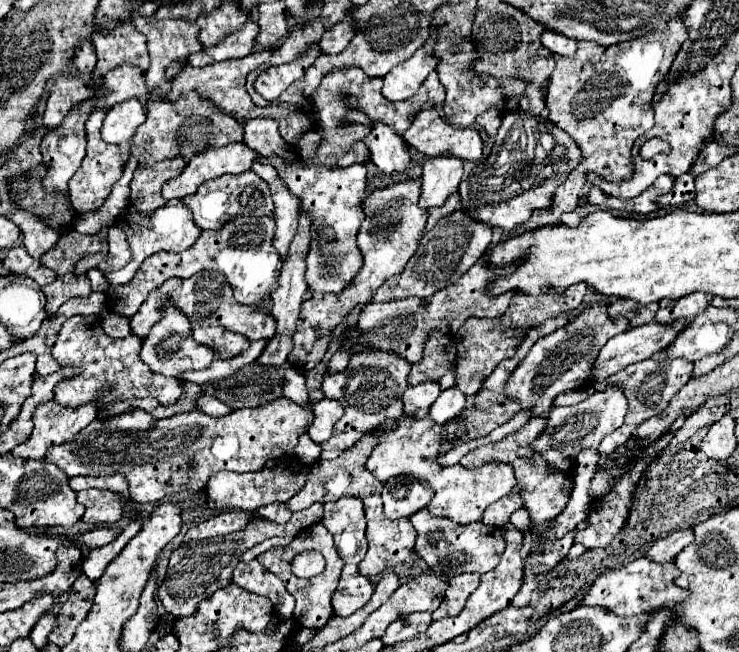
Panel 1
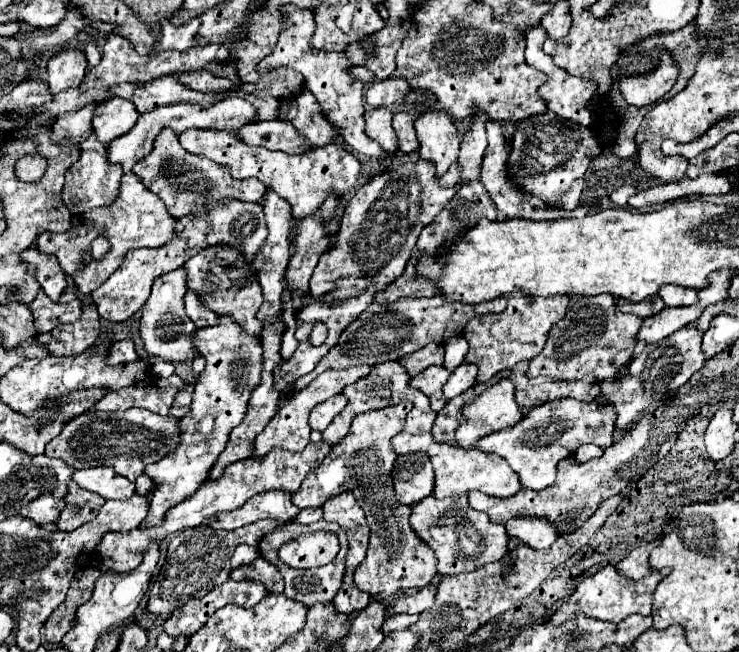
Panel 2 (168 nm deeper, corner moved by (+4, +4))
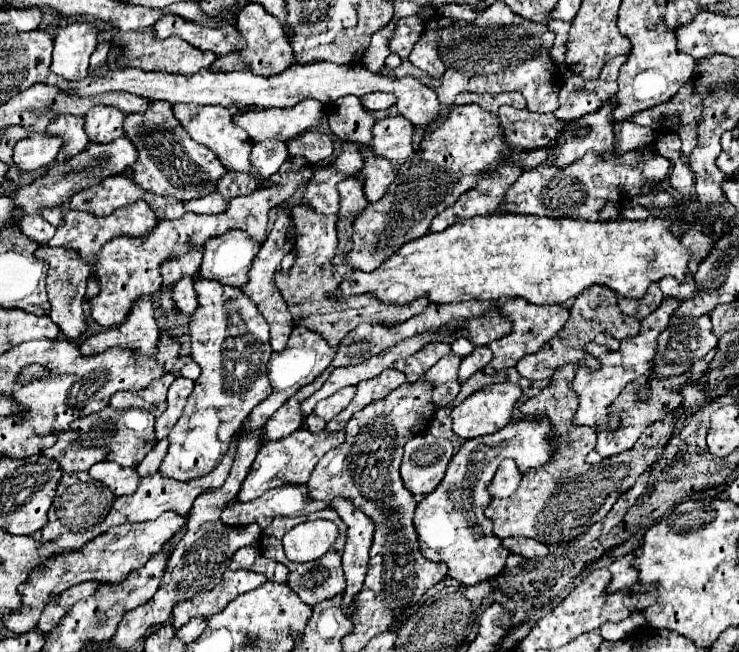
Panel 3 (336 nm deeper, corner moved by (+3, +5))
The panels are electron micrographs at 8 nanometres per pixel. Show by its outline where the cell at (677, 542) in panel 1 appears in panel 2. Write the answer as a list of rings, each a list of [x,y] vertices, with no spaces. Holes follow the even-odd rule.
[[[651,541],[651,543],[645,543],[637,549],[633,549],[623,561],[617,563],[617,569],[623,573],[623,575],[629,575],[631,579],[643,579],[645,575],[651,573],[651,567],[649,567],[649,555],[651,555],[651,549],[655,549],[661,541]]]

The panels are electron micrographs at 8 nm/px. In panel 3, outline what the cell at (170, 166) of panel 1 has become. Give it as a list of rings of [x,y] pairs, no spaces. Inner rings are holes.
[[[152,100],[148,102],[146,112],[126,114],[124,136],[138,150],[138,160],[130,166],[134,172],[132,180],[136,182],[136,186],[154,194],[166,194],[182,200],[200,198],[210,194],[216,188],[218,180],[226,174],[226,168],[222,166],[222,162],[218,162],[216,154],[206,146],[194,142],[186,134],[186,130],[182,130],[168,102]]]

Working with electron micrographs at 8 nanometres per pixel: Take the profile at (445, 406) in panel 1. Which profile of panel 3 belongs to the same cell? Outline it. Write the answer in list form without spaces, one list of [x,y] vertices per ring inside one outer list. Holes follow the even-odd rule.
[[[488,346],[474,348],[472,354],[462,358],[462,364],[460,364],[460,382],[466,382],[474,372],[482,370],[490,360],[492,360],[492,354],[490,354]]]

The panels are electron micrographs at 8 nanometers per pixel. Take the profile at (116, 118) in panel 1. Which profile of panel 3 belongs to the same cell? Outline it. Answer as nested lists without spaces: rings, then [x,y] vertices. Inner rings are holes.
[[[94,106],[88,110],[84,120],[84,130],[90,142],[108,144],[124,134],[124,114],[120,110],[114,110],[112,106]]]

